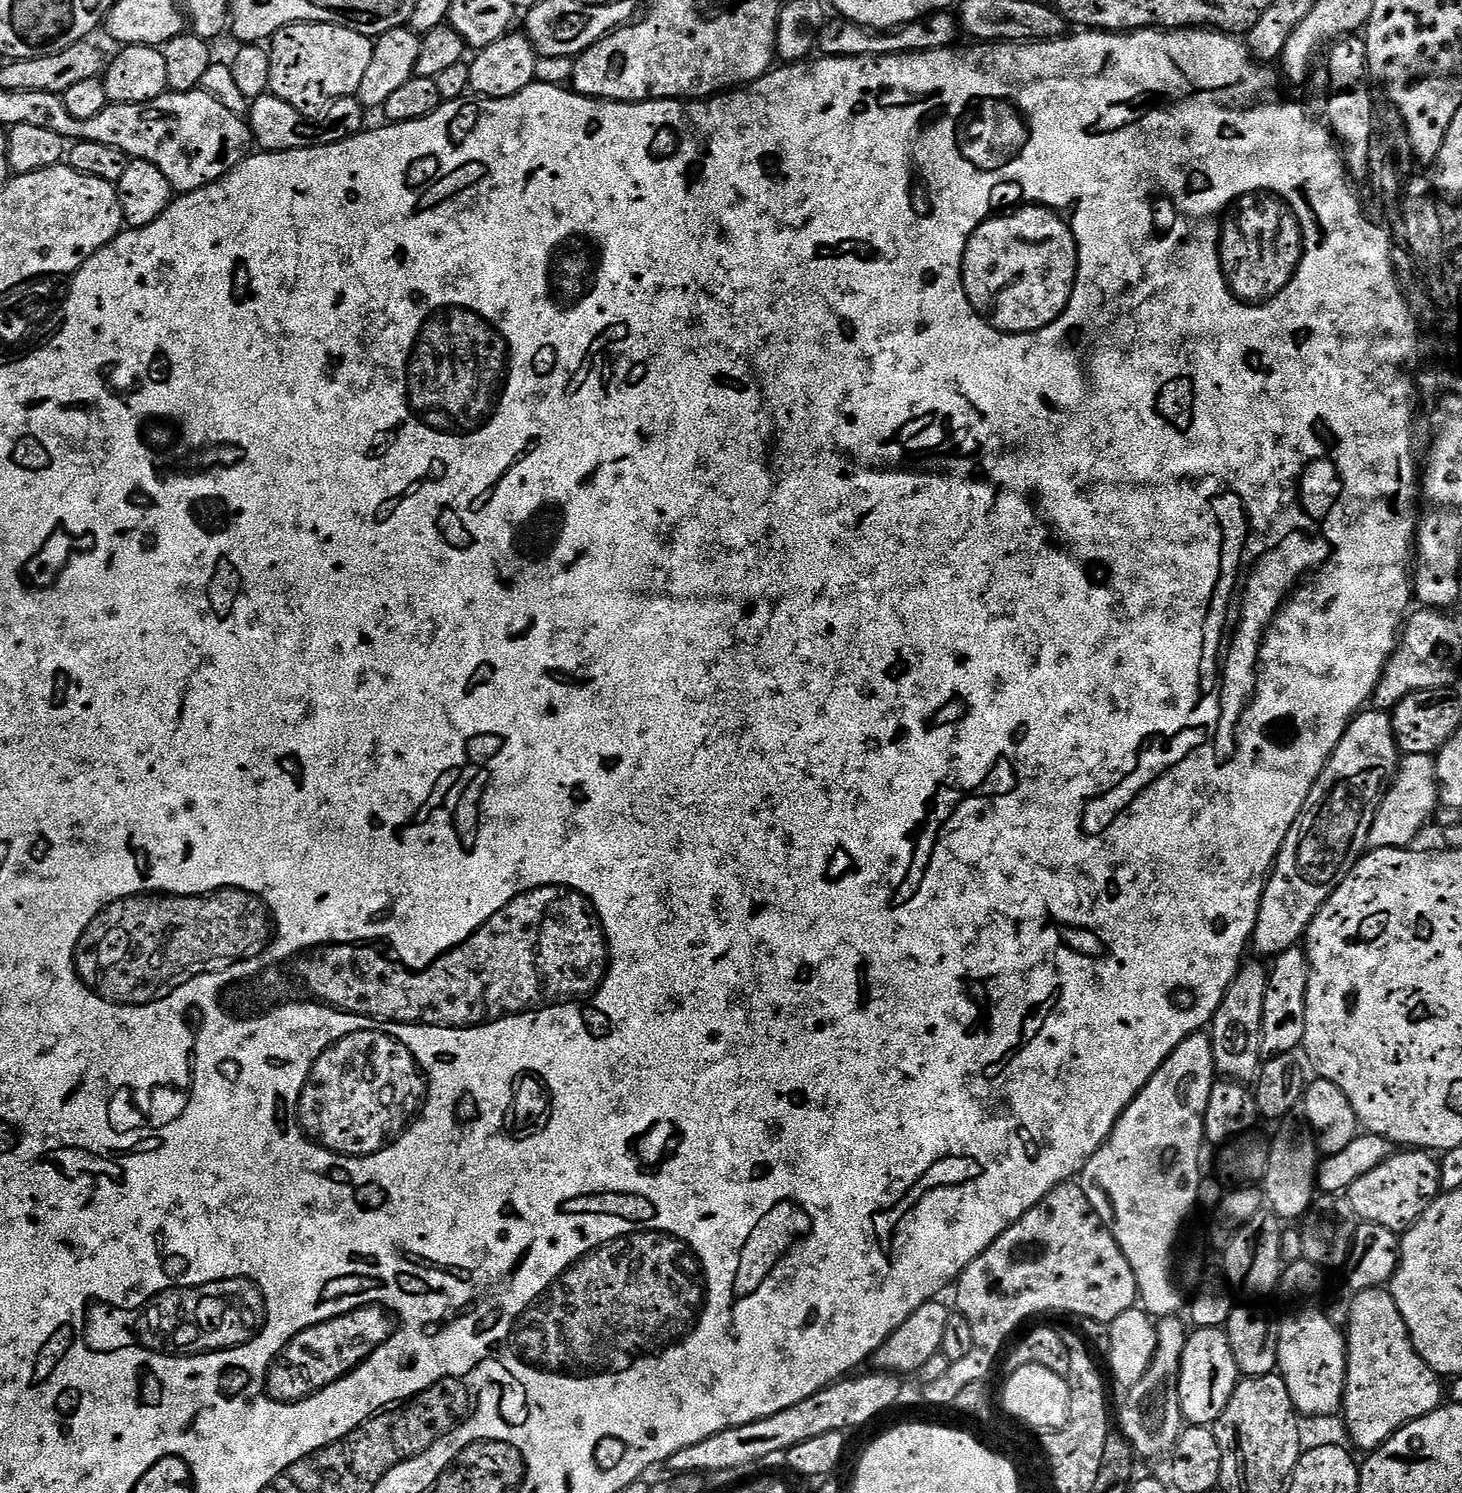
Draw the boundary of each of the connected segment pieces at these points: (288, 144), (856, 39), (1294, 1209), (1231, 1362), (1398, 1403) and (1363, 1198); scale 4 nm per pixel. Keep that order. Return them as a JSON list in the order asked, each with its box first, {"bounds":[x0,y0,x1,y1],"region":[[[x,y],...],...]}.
[{"bounds":[250,94,366,152],"region":[[[265,94],[251,101],[250,104],[252,139],[265,152],[285,152],[295,148],[330,146],[349,140],[350,137],[365,131],[364,115],[366,115],[366,109],[356,96],[344,96],[341,100],[332,101],[326,109],[326,115],[319,120],[317,117],[307,116],[294,110],[290,102],[282,102],[276,96]]]},{"bounds":[818,11,958,56],"region":[[[951,11],[931,12],[914,22],[899,24],[896,28],[867,28],[853,20],[829,19],[820,30],[818,48],[824,56],[897,56],[907,52],[929,52],[951,48],[957,43],[958,20]]]},{"bounds":[1262,1127,1318,1222],"region":[[[1307,1127],[1284,1128],[1270,1140],[1268,1168],[1264,1171],[1262,1191],[1267,1207],[1281,1221],[1296,1222],[1296,1219],[1299,1221],[1307,1217],[1318,1196],[1318,1149]]]},{"bounds":[1180,1328,1238,1426],"region":[[[1196,1328],[1189,1331],[1188,1341],[1182,1350],[1182,1370],[1180,1371],[1180,1409],[1185,1421],[1192,1426],[1212,1426],[1226,1410],[1238,1383],[1236,1359],[1230,1350],[1228,1334],[1224,1328]]]},{"bounds":[1342,1287,1446,1450],"region":[[[1387,1287],[1371,1288],[1355,1293],[1350,1303],[1352,1309],[1346,1325],[1348,1381],[1344,1387],[1342,1419],[1348,1425],[1351,1443],[1356,1448],[1358,1446],[1375,1450],[1410,1421],[1422,1418],[1441,1407],[1446,1396],[1446,1388],[1445,1385],[1444,1388],[1440,1385],[1443,1384],[1442,1377],[1416,1353],[1416,1347],[1412,1344],[1406,1322]]]},{"bounds":[1346,1150,1441,1234],"region":[[[1400,1150],[1382,1162],[1382,1166],[1370,1170],[1370,1174],[1362,1174],[1362,1178],[1348,1188],[1346,1199],[1352,1203],[1352,1211],[1361,1221],[1386,1226],[1391,1232],[1403,1234],[1441,1192],[1440,1160],[1424,1150]]]}]

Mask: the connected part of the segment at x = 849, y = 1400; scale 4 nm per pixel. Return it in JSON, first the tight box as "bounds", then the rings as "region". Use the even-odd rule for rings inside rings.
{"bounds":[666,1371,901,1474],"region":[[[871,1371],[865,1376],[841,1378],[827,1388],[818,1390],[818,1394],[810,1394],[810,1398],[778,1414],[755,1420],[746,1426],[722,1430],[702,1442],[694,1442],[694,1446],[686,1446],[686,1450],[678,1450],[678,1454],[671,1456],[666,1462],[666,1468],[672,1474],[732,1472],[735,1468],[748,1468],[775,1452],[787,1454],[794,1446],[810,1438],[818,1438],[818,1434],[847,1433],[848,1428],[860,1428],[870,1423],[875,1416],[882,1415],[887,1408],[894,1407],[900,1396],[901,1377],[897,1373]]]}

